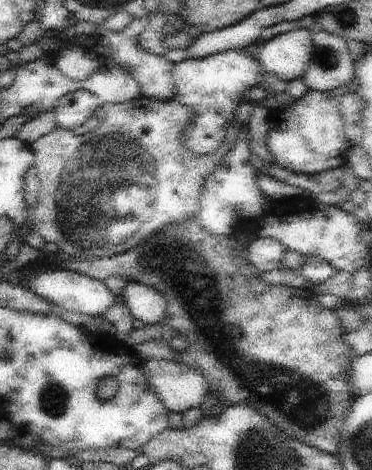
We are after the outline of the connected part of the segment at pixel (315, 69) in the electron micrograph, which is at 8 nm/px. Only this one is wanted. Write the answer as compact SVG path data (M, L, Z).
M315 30L313 36L313 49L311 54L310 68L302 77L311 91L319 90L322 92L333 91L341 85L347 85L356 77L356 67L353 61L353 55L345 44L346 39L341 36L333 35L328 31Z

